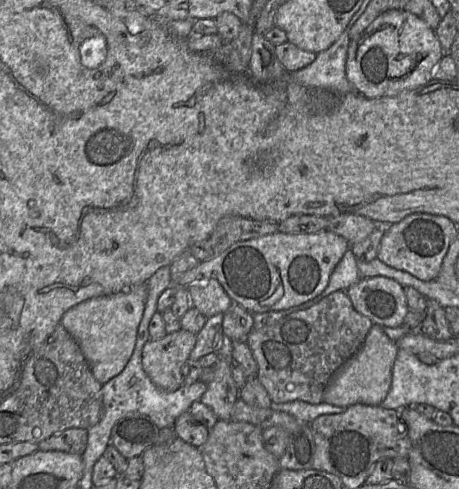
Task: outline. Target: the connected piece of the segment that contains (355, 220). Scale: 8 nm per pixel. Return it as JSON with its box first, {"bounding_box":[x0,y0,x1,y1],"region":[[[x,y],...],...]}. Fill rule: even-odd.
{"bounding_box":[327,214,378,245],"region":[[[341,214],[327,218],[329,219],[328,229],[344,237],[350,245],[362,241],[378,227],[377,222],[370,218],[355,214]]]}

